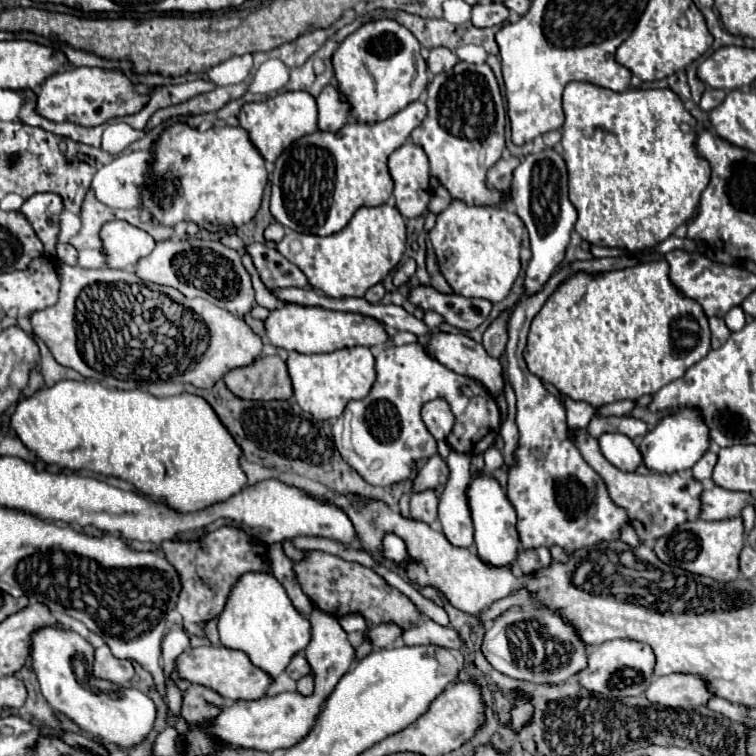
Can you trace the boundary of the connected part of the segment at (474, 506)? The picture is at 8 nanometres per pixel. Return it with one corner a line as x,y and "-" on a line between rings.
478,475
470,483
468,501
470,501
472,519
474,519
474,543
478,549
478,557
490,567
512,567
518,559
516,511
506,499
504,489
494,477

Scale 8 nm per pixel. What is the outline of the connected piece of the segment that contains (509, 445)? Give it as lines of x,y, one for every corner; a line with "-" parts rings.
506,383
506,403
508,403
508,415
502,423
502,429
500,429
500,437
504,439
504,461
506,465
512,465
514,463
514,449
518,447
518,427
516,427
516,397
514,397
514,391
512,387

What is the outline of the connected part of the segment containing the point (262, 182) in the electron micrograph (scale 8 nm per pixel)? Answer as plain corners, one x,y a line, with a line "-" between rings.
176,123
160,135
152,147
154,161
152,169
142,185
142,207
152,213
152,219
162,225
174,227
180,221
194,221
200,227
212,225
234,225
240,227
248,223
260,209
262,193
268,181
268,171
264,167
264,157
252,145
248,131
242,127
210,127
208,131
192,129
184,123

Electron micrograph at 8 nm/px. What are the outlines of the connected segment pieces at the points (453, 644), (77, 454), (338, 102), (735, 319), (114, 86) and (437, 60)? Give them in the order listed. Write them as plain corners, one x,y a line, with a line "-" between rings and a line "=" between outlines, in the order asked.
432,619
420,621
420,625
412,625
404,629
406,645
438,645
446,649
460,649
464,645
460,633
450,625
438,625
=
60,381
20,401
16,413
12,415
12,429
16,429
22,443
44,463
62,465
70,471
88,469
92,473
120,477
134,483
138,491
164,501
180,513
200,511
226,501
248,485
246,473
240,467
242,449
234,443
234,437
226,431
226,427
222,427
222,421
214,415
210,403
190,393
154,397
140,389
110,391
100,383
88,385
84,381
=
326,85
322,93
316,97
318,103
318,129
322,131
340,131
350,119
350,103
346,103
344,95
336,85
=
732,307
728,311
728,315
724,317
724,321
726,321
726,327
730,331
740,331
746,325
746,315
744,315
744,311
740,307
=
76,67
56,73
44,81
36,93
36,111
50,121
68,121
84,127
96,127
116,117
126,117
142,111
150,93
138,93
136,85
120,69
100,69
100,67
=
434,47
430,49
430,57
428,57
428,69
430,73
442,73
442,71
450,71
460,59
456,57
454,51
446,49
446,47

